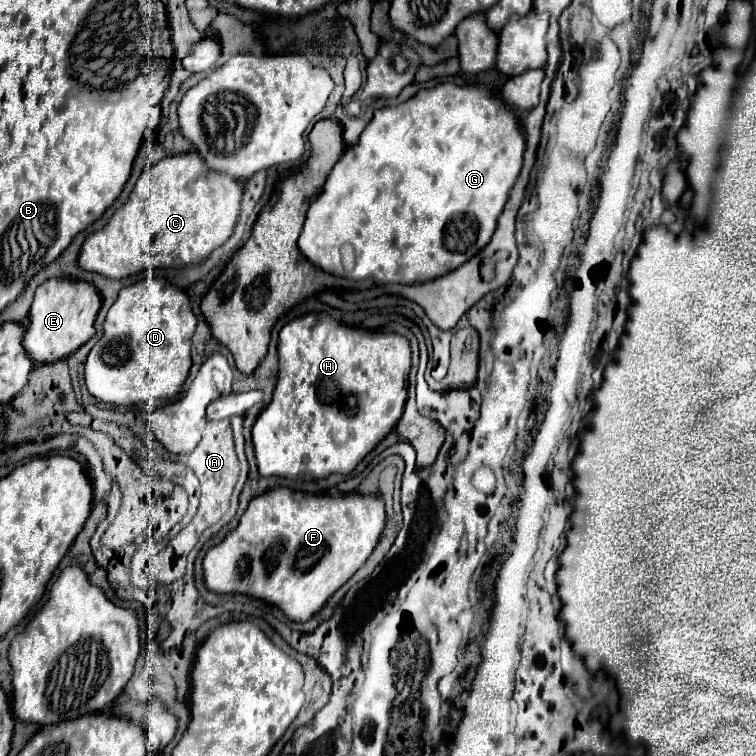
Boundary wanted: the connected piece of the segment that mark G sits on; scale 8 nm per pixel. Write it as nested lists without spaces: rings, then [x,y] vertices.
[[[454,83],[436,84],[430,90],[420,90],[414,98],[382,108],[374,112],[372,122],[366,126],[366,132],[362,132],[360,142],[356,146],[350,146],[338,164],[332,168],[322,194],[310,204],[308,216],[298,240],[298,248],[304,252],[304,256],[318,268],[322,268],[328,274],[336,274],[348,280],[364,280],[372,278],[379,286],[387,284],[420,284],[426,280],[440,278],[456,268],[460,268],[466,260],[476,256],[492,238],[496,220],[508,200],[508,192],[514,186],[514,180],[518,178],[518,172],[522,168],[522,154],[526,148],[526,138],[520,128],[518,116],[512,112],[512,108],[504,102],[500,102],[488,88],[482,86],[456,86]]]

